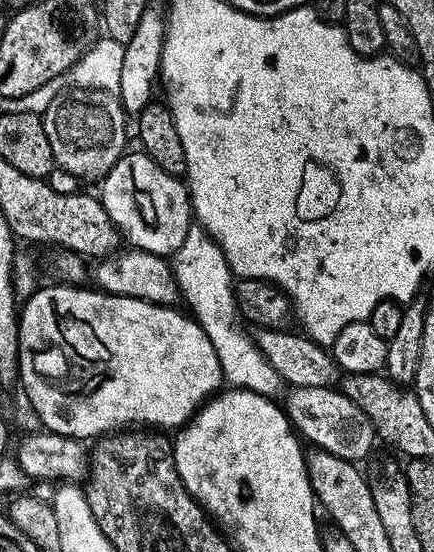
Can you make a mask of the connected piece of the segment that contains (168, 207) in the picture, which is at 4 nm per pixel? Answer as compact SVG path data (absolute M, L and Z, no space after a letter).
M125 152L110 168L101 186L104 187L98 190L99 200L129 247L172 256L194 226L192 195L187 185L177 175L158 168L146 153Z

